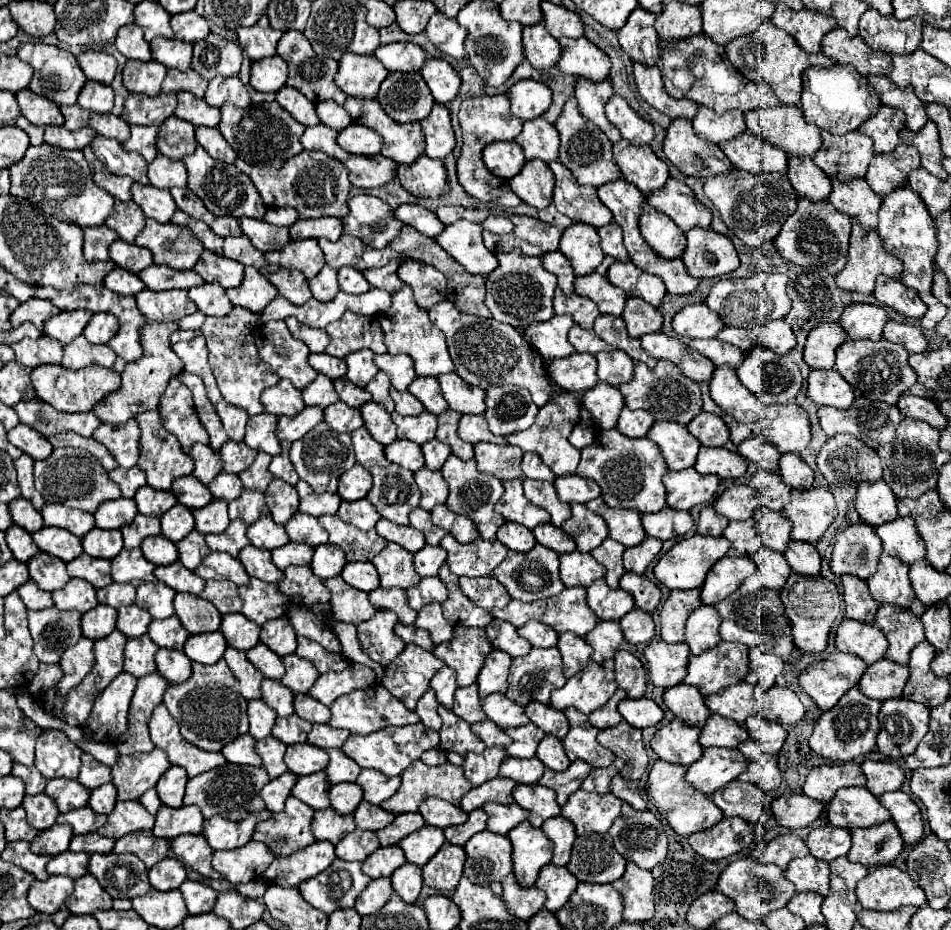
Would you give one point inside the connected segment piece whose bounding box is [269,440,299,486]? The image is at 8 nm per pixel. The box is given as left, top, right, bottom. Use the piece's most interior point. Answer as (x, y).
(281, 467)

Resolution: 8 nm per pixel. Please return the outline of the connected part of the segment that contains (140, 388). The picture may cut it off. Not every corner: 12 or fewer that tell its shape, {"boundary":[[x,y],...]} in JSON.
{"boundary":[[177,322],[141,330],[143,358],[125,366],[121,390],[93,412],[121,424],[155,410],[183,370],[169,336]]}

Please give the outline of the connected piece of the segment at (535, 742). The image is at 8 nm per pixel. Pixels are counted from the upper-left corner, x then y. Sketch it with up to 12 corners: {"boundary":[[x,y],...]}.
{"boundary":[[533,722],[507,728],[513,738],[507,754],[515,758],[535,756],[545,736]]}

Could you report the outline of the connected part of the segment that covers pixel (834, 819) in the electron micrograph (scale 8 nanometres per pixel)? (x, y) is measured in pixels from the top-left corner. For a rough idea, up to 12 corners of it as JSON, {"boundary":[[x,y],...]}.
{"boundary":[[867,788],[827,804],[831,826],[869,828],[891,818]]}

